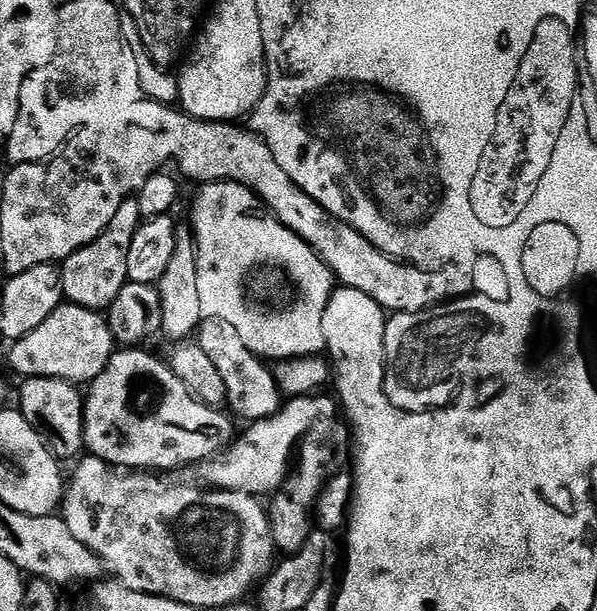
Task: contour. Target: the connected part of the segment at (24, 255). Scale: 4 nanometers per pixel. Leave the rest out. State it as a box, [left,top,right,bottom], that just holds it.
[17,86,351,272]

